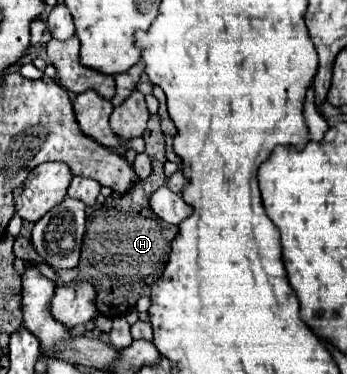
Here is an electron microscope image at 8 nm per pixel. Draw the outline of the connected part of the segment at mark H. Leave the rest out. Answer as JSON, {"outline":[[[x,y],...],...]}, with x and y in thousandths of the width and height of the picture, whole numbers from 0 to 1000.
{"outline":[[[455,305],[432,310],[427,342],[409,369],[421,380],[421,412],[438,422],[432,476],[398,481],[352,524],[305,529],[300,551],[259,572],[225,717],[161,727],[173,749],[259,749],[277,765],[282,829],[294,845],[311,850],[363,840],[375,824],[386,824],[403,791],[432,786],[438,759],[467,738],[467,722],[490,679],[490,652],[513,631],[513,604],[490,604],[473,588],[455,588],[455,578],[444,578],[438,556],[427,551],[438,513],[450,513],[461,497],[478,497],[478,406]]]}

